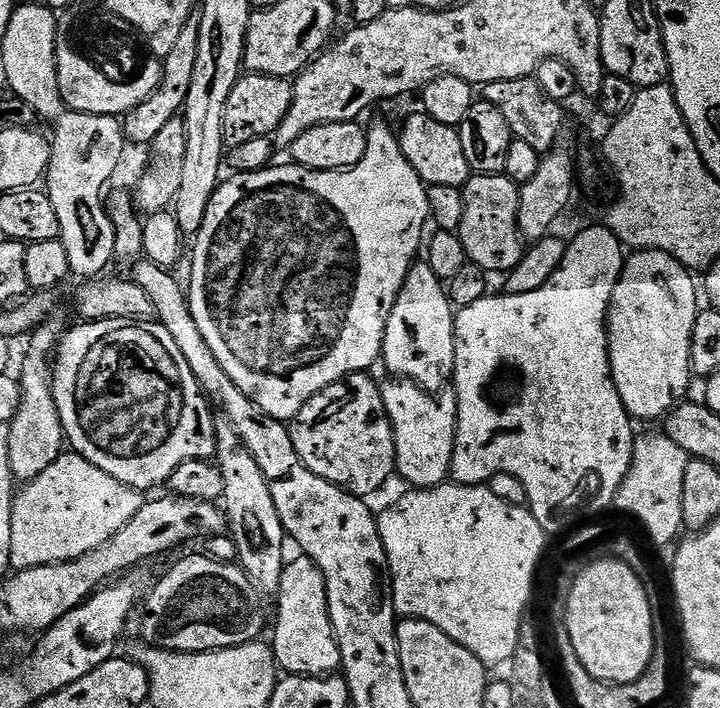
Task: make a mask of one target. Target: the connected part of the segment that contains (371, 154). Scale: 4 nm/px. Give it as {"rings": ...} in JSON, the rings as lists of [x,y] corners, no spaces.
{"rings":[[[376,124],[373,128],[367,129],[368,133],[368,155],[362,158],[362,162],[358,162],[352,168],[345,168],[338,172],[313,172],[311,168],[301,168],[295,162],[287,162],[288,164],[280,164],[260,168],[257,172],[237,172],[229,175],[223,182],[216,185],[216,192],[210,198],[206,214],[202,218],[202,226],[196,231],[194,243],[191,245],[190,256],[192,252],[192,281],[187,281],[186,295],[188,305],[190,306],[190,314],[194,318],[194,322],[198,326],[198,330],[202,330],[202,338],[206,338],[206,346],[210,346],[210,350],[214,354],[214,358],[218,358],[218,366],[222,366],[222,370],[226,370],[226,374],[234,382],[234,386],[238,386],[238,390],[242,390],[242,394],[246,394],[246,398],[253,400],[258,407],[266,410],[266,414],[270,414],[274,418],[291,422],[295,420],[296,415],[302,410],[302,406],[306,406],[306,402],[310,398],[314,398],[326,386],[337,384],[339,380],[353,376],[356,372],[368,372],[371,364],[381,359],[384,351],[384,331],[386,330],[386,322],[390,318],[390,310],[394,310],[394,302],[398,298],[398,294],[402,290],[402,286],[406,282],[406,274],[411,270],[414,261],[417,259],[416,251],[421,251],[422,241],[425,239],[424,220],[429,219],[428,215],[428,189],[424,179],[418,174],[418,170],[414,170],[414,166],[410,166],[410,162],[406,162],[406,158],[402,154],[402,146],[400,145],[399,135],[395,131],[391,132],[384,124]]]}

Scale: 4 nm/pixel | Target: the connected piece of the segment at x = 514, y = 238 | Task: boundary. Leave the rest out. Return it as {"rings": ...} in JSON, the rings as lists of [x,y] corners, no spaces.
{"rings":[[[469,175],[464,183],[464,201],[462,202],[462,220],[458,233],[462,250],[468,256],[468,263],[476,264],[483,272],[507,274],[523,258],[526,251],[525,241],[520,238],[518,220],[518,202],[520,190],[509,176]]]}

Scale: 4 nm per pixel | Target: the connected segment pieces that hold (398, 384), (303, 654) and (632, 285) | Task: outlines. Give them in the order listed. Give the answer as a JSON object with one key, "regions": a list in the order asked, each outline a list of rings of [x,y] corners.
{"regions":[[[[388,378],[380,384],[382,402],[392,423],[395,475],[401,476],[412,490],[436,488],[449,479],[456,441],[455,395],[433,394],[414,382]]],[[[307,556],[289,559],[282,570],[282,583],[276,600],[276,629],[270,647],[277,665],[293,676],[331,676],[340,668],[340,648],[332,634],[328,617],[326,582],[322,570]]],[[[636,250],[625,259],[618,282],[612,291],[608,307],[608,357],[612,367],[614,386],[622,398],[622,406],[633,421],[663,421],[668,413],[685,399],[688,387],[694,381],[690,362],[690,342],[698,305],[698,284],[692,281],[693,273],[683,268],[670,254]]]]}

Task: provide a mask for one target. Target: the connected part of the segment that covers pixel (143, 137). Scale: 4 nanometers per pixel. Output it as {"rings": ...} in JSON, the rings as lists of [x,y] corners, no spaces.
{"rings":[[[193,10],[190,18],[186,18],[186,26],[182,26],[182,34],[178,34],[170,54],[162,57],[164,73],[162,82],[158,82],[158,90],[154,90],[146,102],[134,106],[122,117],[124,138],[129,145],[151,146],[154,138],[158,138],[158,134],[166,127],[166,122],[177,119],[183,113],[186,94],[190,94],[190,82],[194,78],[194,65],[198,63],[198,34],[201,30],[202,14]]]}

